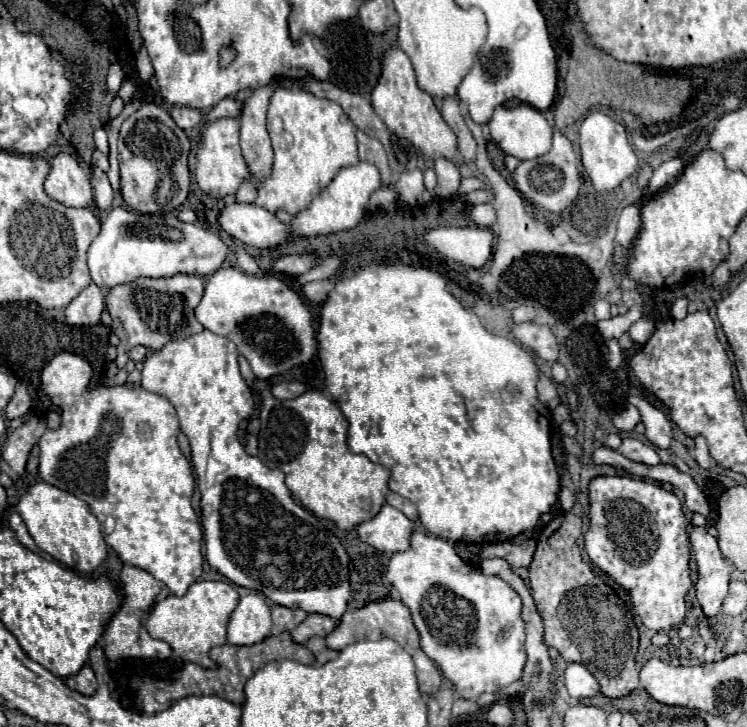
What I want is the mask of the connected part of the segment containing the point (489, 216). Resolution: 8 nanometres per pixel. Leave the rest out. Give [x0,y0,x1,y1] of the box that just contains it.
[470,203,496,227]

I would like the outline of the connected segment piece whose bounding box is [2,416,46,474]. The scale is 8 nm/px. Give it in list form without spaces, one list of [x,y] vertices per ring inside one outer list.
[[[32,416],[30,422],[22,424],[20,428],[16,428],[12,432],[12,436],[2,452],[2,458],[8,462],[8,466],[16,474],[24,474],[28,454],[30,454],[32,446],[38,442],[38,438],[44,434],[44,430],[46,430],[46,422],[42,418]]]

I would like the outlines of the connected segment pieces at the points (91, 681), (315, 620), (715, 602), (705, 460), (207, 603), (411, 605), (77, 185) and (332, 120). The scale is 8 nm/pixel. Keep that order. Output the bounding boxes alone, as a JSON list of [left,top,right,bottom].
[[66,666,96,696],[292,614,336,644],[690,526,730,616],[694,436,712,468],[146,582,238,668],[386,532,526,700],[44,154,94,208],[254,87,358,214]]

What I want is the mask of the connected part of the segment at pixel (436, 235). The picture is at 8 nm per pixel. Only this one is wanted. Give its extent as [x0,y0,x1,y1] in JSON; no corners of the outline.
[422,228,494,268]

